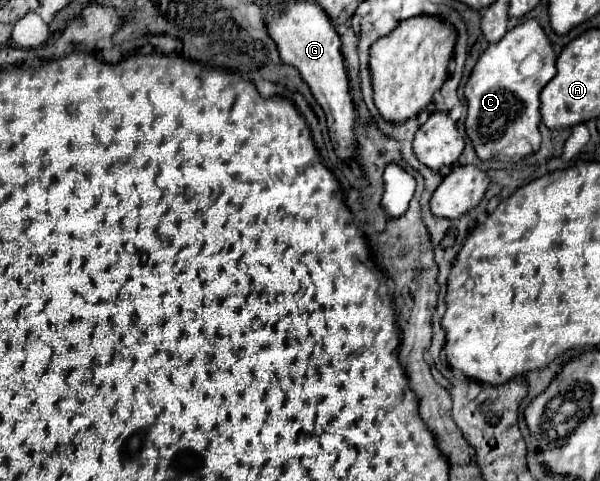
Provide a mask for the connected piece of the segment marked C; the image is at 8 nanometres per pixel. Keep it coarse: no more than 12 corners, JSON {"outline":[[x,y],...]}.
{"outline":[[538,19],[480,55],[464,87],[480,159],[540,145],[556,53]]}

